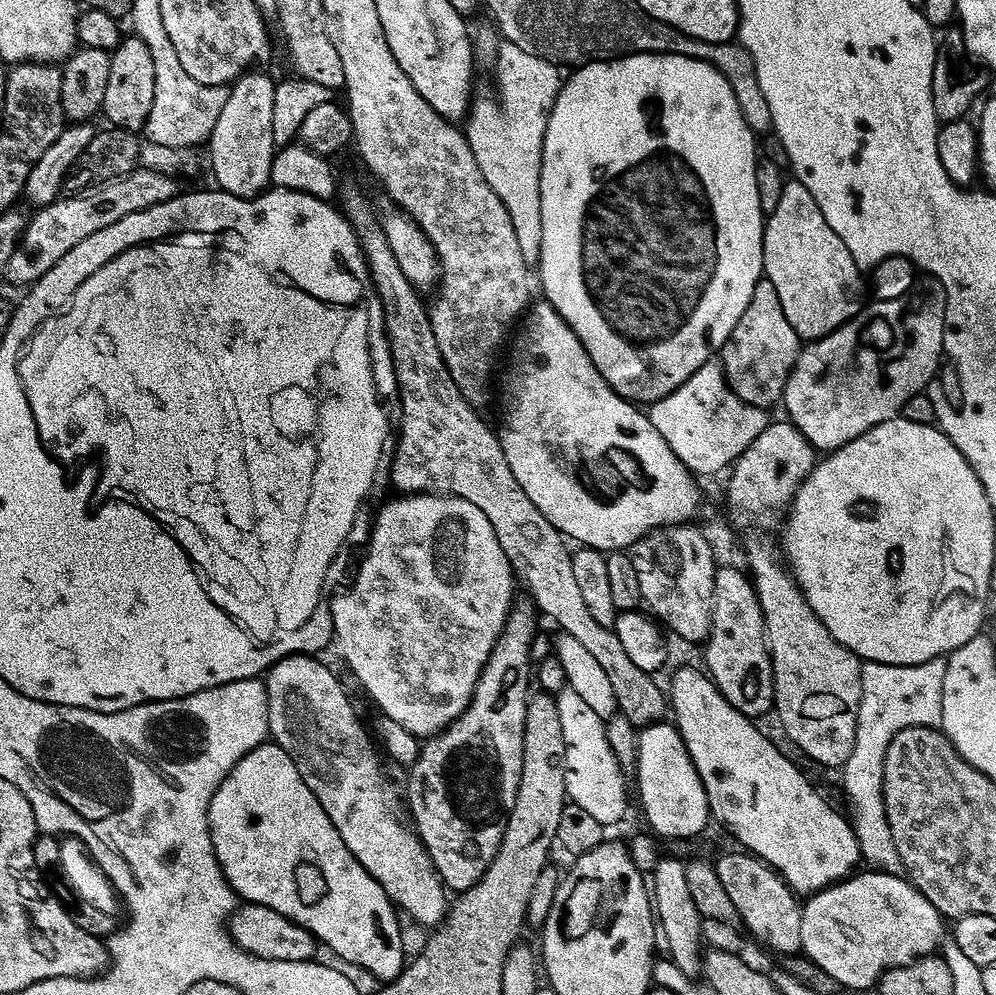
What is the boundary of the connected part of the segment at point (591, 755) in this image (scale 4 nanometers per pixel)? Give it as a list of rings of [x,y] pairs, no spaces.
[[[563,688],[555,693],[558,706],[558,718],[562,721],[562,738],[566,742],[564,773],[568,800],[582,806],[593,818],[598,818],[604,826],[616,824],[624,816],[628,804],[624,801],[624,780],[622,769],[608,749],[608,740],[604,736],[605,721],[600,719],[579,694],[572,688]]]

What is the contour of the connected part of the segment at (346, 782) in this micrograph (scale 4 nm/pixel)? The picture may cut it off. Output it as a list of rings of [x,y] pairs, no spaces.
[[[301,654],[299,656],[284,656],[276,664],[268,669],[263,677],[264,693],[268,699],[268,735],[274,741],[275,747],[286,750],[286,754],[290,754],[290,758],[294,762],[294,766],[298,770],[298,774],[302,778],[302,782],[306,782],[306,786],[310,786],[310,790],[314,794],[314,798],[318,798],[318,806],[322,806],[322,810],[326,810],[326,818],[330,818],[330,822],[334,822],[334,830],[338,830],[338,834],[342,834],[342,842],[346,842],[346,850],[350,850],[350,854],[354,854],[354,858],[358,858],[358,862],[368,871],[370,878],[374,878],[382,886],[382,890],[386,890],[388,897],[392,899],[392,903],[405,917],[409,916],[412,920],[417,920],[420,924],[429,924],[435,926],[444,918],[445,912],[448,911],[450,903],[449,897],[446,895],[446,889],[440,880],[440,876],[436,872],[436,867],[432,864],[427,852],[424,850],[424,843],[409,828],[409,825],[400,821],[400,814],[396,810],[396,796],[392,793],[387,782],[384,781],[384,772],[380,769],[380,764],[376,758],[376,752],[372,749],[372,744],[368,741],[368,736],[364,733],[364,728],[360,725],[360,720],[356,717],[356,712],[352,709],[352,704],[348,701],[348,694],[340,685],[340,680],[323,664],[322,661],[316,660],[315,655]]]

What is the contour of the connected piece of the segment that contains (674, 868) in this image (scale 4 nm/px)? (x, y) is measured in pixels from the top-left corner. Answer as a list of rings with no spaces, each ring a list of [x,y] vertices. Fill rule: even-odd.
[[[657,859],[655,868],[650,873],[650,899],[654,909],[655,919],[658,921],[658,932],[662,937],[662,944],[668,947],[667,955],[682,970],[685,978],[696,978],[702,972],[702,933],[700,930],[701,915],[698,906],[694,906],[694,898],[690,895],[690,888],[686,886],[685,863],[680,860]]]

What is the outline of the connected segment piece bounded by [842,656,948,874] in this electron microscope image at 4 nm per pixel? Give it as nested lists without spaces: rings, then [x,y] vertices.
[[[935,656],[921,664],[873,664],[865,663],[860,670],[860,681],[862,682],[862,694],[860,695],[860,705],[858,706],[858,714],[856,715],[856,733],[854,734],[854,748],[850,750],[850,758],[846,758],[842,769],[844,775],[844,792],[848,795],[848,804],[852,807],[850,811],[850,823],[852,829],[856,831],[856,841],[860,844],[860,855],[865,861],[869,860],[873,869],[896,874],[901,871],[900,859],[898,858],[898,850],[894,846],[894,838],[890,838],[890,826],[886,822],[884,799],[882,798],[882,766],[886,758],[886,746],[890,746],[890,738],[894,738],[894,734],[898,734],[898,730],[906,730],[914,726],[922,726],[930,728],[939,725],[942,718],[942,678],[946,678],[947,659],[944,656]]]

